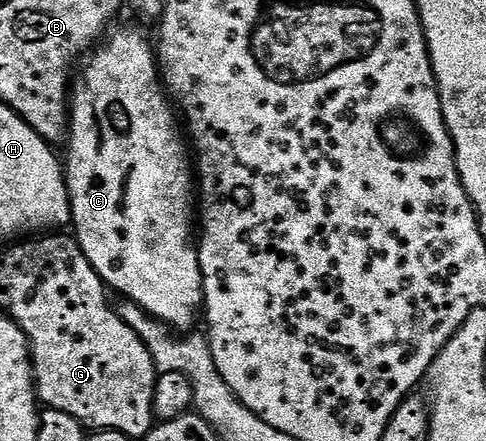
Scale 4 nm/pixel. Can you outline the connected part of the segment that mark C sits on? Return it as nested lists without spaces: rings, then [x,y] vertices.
[[[117,29],[110,34],[110,37],[112,36],[111,41],[110,37],[104,40],[82,62],[82,65],[84,64],[83,74],[80,77],[78,74],[77,80],[73,85],[73,92],[69,97],[69,136],[65,141],[65,146],[67,145],[65,176],[67,178],[67,194],[71,196],[71,225],[73,226],[73,236],[78,241],[81,251],[89,259],[91,266],[97,271],[97,275],[103,281],[104,285],[110,287],[114,292],[116,289],[117,292],[124,293],[127,296],[124,298],[130,304],[141,306],[150,317],[163,322],[164,325],[170,327],[172,330],[191,331],[194,330],[191,328],[194,327],[195,320],[198,317],[200,320],[201,310],[203,309],[203,276],[201,275],[201,267],[199,266],[199,246],[197,244],[196,234],[191,234],[193,161],[189,156],[189,145],[185,140],[185,133],[181,128],[180,118],[177,116],[176,110],[173,108],[172,102],[165,92],[165,86],[161,80],[161,70],[157,64],[157,53],[153,48],[152,42],[150,45],[143,38],[143,33],[139,29]]]

